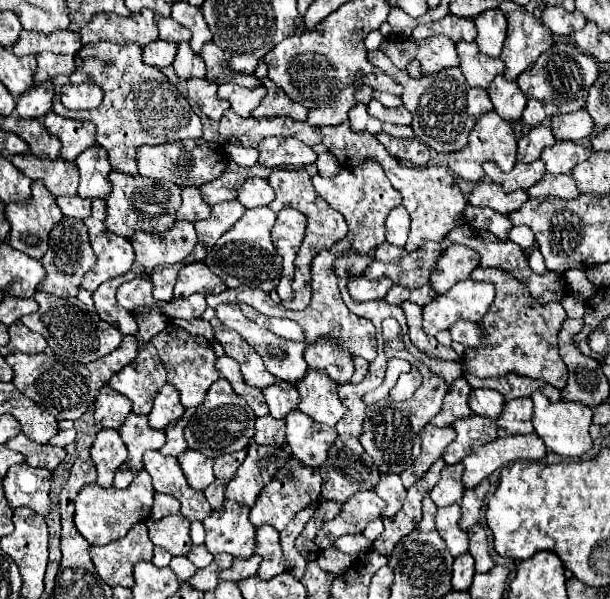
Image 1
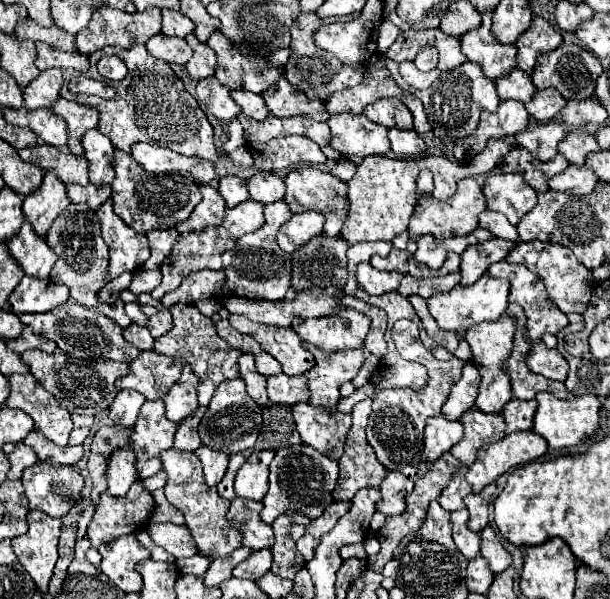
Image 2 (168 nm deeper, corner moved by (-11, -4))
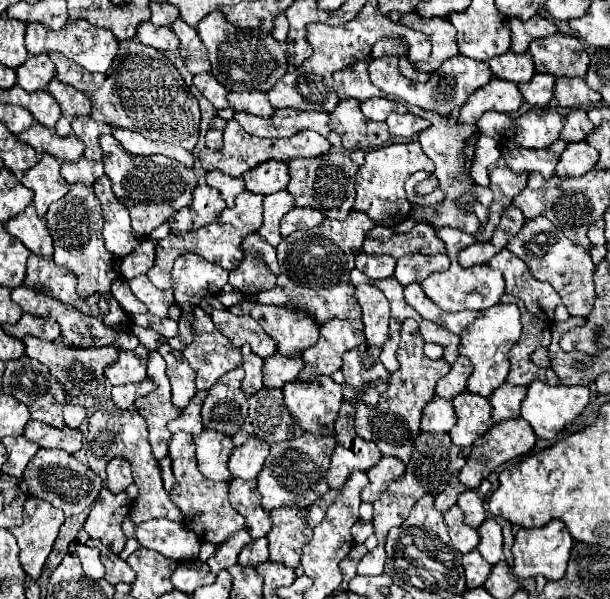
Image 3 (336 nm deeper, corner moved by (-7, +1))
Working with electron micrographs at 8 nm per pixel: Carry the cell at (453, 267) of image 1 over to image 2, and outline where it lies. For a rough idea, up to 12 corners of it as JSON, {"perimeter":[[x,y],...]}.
{"perimeter":[[483,241],[461,253],[461,285],[475,283],[515,243]]}

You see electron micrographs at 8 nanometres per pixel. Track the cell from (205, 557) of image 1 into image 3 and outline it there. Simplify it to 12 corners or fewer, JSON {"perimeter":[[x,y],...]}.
{"perimeter":[[193,436],[169,442],[171,500],[203,542],[223,544],[245,518],[229,484],[205,478]]}

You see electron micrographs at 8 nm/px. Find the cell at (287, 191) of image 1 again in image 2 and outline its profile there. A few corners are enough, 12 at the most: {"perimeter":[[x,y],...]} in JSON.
{"perimeter":[[301,167],[285,177],[291,213],[319,211],[325,235],[347,217],[347,185]]}

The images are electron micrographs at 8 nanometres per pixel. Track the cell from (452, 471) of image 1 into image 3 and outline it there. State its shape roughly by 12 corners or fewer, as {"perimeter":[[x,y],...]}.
{"perimeter":[[453,478],[441,494],[435,496],[435,508],[447,512],[457,504],[465,486]]}

